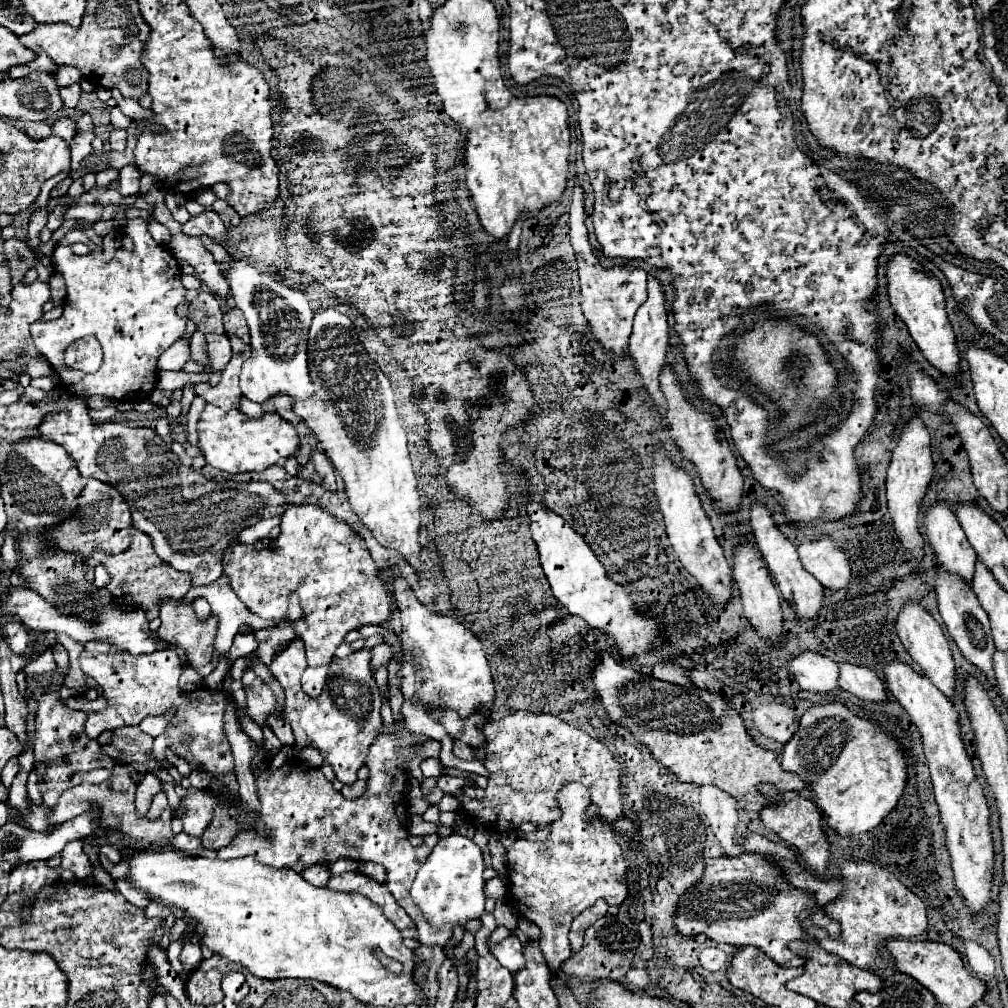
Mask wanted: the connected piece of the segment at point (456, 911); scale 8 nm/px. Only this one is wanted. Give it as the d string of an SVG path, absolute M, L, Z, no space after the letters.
M452 834L448 838L440 838L434 846L432 854L418 870L418 876L412 884L412 898L422 908L422 914L434 928L444 924L460 924L472 918L480 918L484 914L484 862L482 850L466 836Z

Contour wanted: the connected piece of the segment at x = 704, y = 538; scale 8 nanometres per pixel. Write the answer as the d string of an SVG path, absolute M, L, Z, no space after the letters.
M654 452L654 486L656 486L656 498L660 502L660 510L664 514L668 540L678 554L682 566L696 578L698 586L708 594L710 602L722 610L728 600L732 598L732 568L728 566L724 552L714 536L712 524L708 516L702 510L702 504L694 492L692 478L686 470L674 466L664 452Z

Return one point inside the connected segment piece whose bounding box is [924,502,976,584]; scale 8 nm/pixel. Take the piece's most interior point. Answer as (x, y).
(955, 555)

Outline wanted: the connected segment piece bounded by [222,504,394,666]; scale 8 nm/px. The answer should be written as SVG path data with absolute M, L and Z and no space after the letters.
M288 506L282 522L280 536L272 540L268 546L256 552L254 546L236 544L224 552L222 566L224 574L230 578L230 586L236 596L246 604L246 608L260 618L282 618L286 614L290 594L298 592L300 604L304 608L304 618L298 622L280 622L278 626L292 626L298 636L306 644L308 666L324 666L334 658L334 650L342 644L344 636L350 630L358 630L364 624L384 624L390 620L390 604L392 594L386 592L386 584L378 584L378 570L374 568L374 560L370 560L370 552L360 536L350 532L340 520L330 516L330 512L318 506Z

